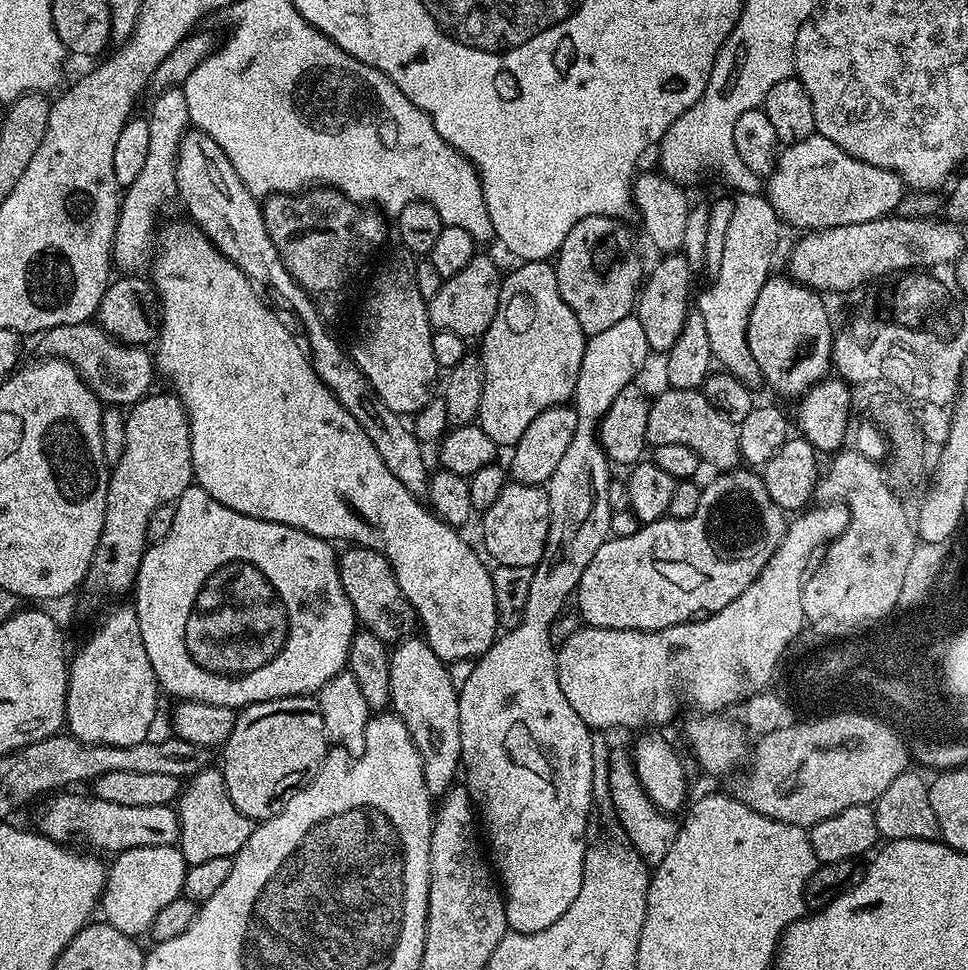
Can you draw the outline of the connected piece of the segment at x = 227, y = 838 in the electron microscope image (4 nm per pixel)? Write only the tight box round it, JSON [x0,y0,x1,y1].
[175,766,254,865]

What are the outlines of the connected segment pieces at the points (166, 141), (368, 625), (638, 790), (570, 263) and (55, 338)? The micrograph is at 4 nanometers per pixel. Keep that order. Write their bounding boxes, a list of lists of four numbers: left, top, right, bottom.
[[112,87,190,274],[339,546,418,642],[608,749,678,866],[554,216,646,337],[39,323,154,406]]

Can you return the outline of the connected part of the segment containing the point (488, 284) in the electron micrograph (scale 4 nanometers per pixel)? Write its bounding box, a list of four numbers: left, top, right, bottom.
[428,254,501,338]

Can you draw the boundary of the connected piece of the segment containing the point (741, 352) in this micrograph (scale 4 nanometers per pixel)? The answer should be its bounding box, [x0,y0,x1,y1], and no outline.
[696,193,782,390]

